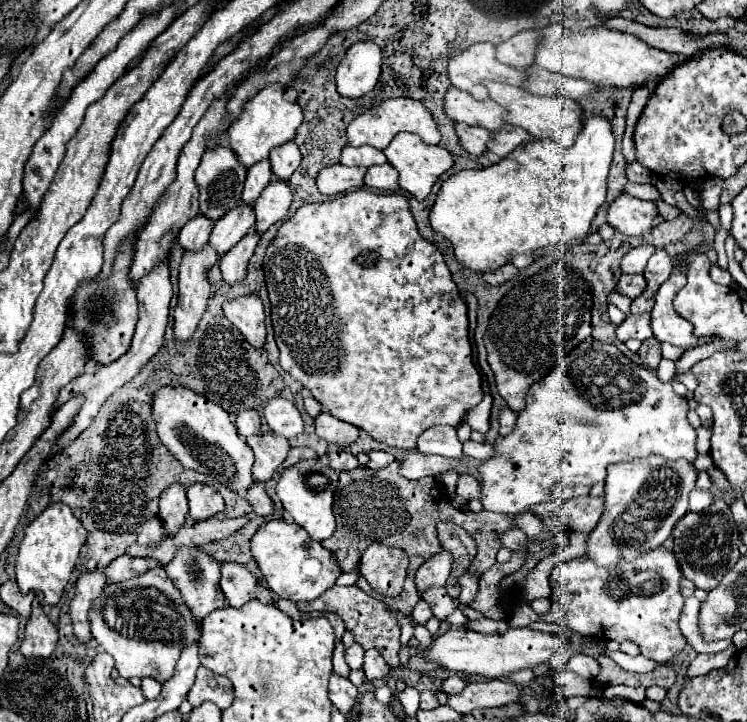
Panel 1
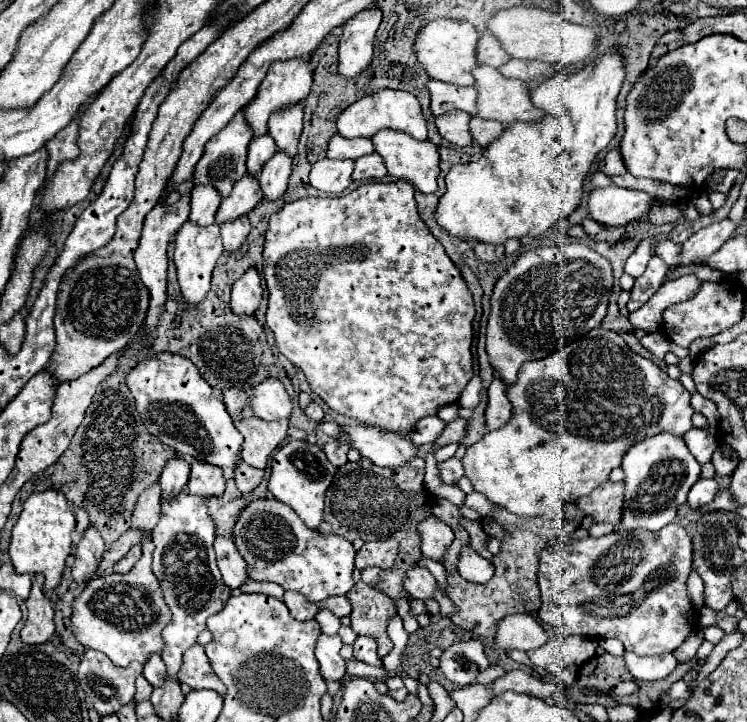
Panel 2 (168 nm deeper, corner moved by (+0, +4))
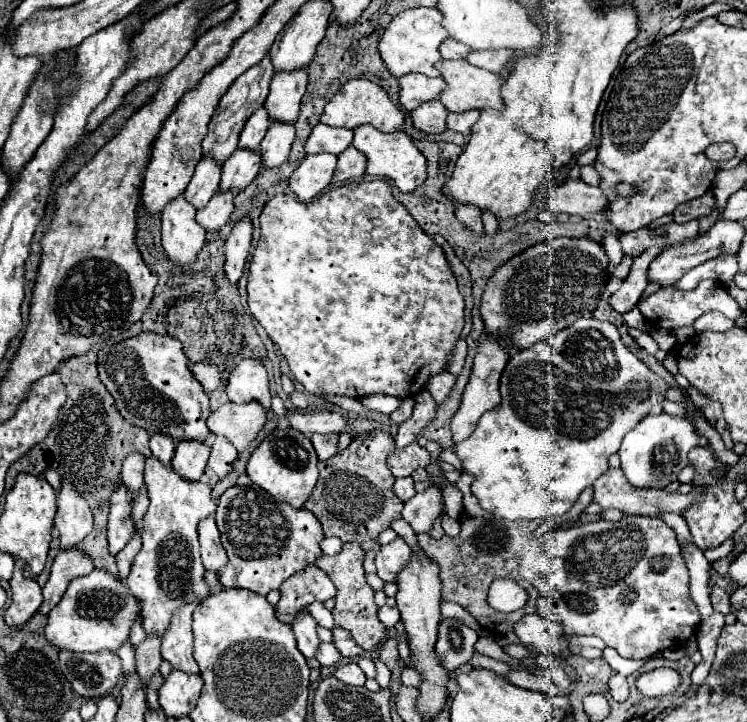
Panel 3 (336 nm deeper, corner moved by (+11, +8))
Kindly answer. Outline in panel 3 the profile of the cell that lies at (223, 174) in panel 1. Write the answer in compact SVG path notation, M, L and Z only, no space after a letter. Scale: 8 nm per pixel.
M268 54L262 58L260 64L248 68L248 72L244 72L240 78L236 78L236 82L228 88L228 92L222 96L220 106L214 114L214 118L210 120L210 128L208 134L202 142L204 152L210 152L218 162L224 162L238 146L238 136L246 124L246 120L252 116L252 112L256 108L260 108L268 96L268 88L270 88L270 80L274 76L274 68L272 62L268 60Z

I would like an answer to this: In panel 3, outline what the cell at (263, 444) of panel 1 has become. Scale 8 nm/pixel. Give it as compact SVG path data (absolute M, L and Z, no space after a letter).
M226 402L208 416L206 424L214 434L226 436L238 452L244 452L266 424L266 410L256 402Z

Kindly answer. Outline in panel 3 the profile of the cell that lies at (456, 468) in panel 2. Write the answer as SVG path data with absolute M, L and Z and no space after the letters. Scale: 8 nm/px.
M412 442L404 448L394 448L392 456L388 456L388 468L392 476L410 476L416 468L426 468L430 462L428 452L418 444Z

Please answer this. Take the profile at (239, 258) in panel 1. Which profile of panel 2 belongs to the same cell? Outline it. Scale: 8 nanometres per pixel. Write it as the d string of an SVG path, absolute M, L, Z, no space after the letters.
M241 216L235 222L221 224L221 238L223 238L225 252L237 252L241 244L247 240L249 230L251 230L251 224L247 216Z

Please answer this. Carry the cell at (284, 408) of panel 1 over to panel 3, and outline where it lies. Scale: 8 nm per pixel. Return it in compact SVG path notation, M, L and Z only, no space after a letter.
M240 360L226 380L226 394L236 404L258 402L262 408L270 410L270 390L268 374L262 362L258 360Z

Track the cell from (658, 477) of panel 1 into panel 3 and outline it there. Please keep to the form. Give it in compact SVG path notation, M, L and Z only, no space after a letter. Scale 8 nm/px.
M662 412L660 416L646 416L644 420L640 420L640 424L636 424L636 428L624 436L618 454L622 460L622 470L634 486L638 488L652 486L662 490L666 484L676 480L680 470L688 464L686 454L692 448L704 444L708 444L708 440L698 434L688 414L672 416Z

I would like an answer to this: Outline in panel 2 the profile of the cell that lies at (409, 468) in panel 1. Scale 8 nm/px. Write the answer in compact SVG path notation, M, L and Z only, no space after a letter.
M365 424L343 426L349 434L353 448L361 452L363 458L369 458L373 464L383 468L401 468L407 460L417 456L417 446L411 444L407 436L395 432L383 432Z

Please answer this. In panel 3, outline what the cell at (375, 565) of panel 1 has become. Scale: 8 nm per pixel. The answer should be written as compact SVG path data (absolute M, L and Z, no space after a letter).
M350 542L350 544L342 546L340 554L336 554L336 556L320 556L320 560L316 560L316 564L332 578L332 582L336 586L338 602L336 602L336 606L332 610L336 626L346 628L360 648L372 650L374 646L378 646L382 640L388 638L388 630L376 616L378 606L372 602L374 590L368 586L368 582L364 578L362 560L364 560L364 552L360 550L358 544Z

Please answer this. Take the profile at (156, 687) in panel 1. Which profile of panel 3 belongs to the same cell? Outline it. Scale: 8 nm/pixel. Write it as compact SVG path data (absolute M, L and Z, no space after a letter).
M138 604L138 616L136 616L134 624L132 624L132 634L130 634L130 640L132 640L134 648L140 644L140 640L144 640L144 636L146 636L146 632L142 628L142 616L140 616L140 604Z

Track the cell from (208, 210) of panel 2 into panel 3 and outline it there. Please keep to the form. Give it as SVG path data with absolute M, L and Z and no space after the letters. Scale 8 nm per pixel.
M204 156L196 164L196 172L184 194L190 204L194 204L196 208L204 208L208 200L216 194L218 184L220 184L220 166L222 164L216 164L212 156Z

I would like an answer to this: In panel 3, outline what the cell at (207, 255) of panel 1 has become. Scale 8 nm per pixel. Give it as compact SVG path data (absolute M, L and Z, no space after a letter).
M184 194L170 200L162 210L162 246L176 264L192 264L204 244L206 232L196 224L196 208L184 200Z

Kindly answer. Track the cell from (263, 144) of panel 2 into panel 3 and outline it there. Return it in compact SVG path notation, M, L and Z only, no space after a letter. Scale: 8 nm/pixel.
M262 106L262 108L258 108L258 112L254 112L254 114L248 118L248 122L246 122L246 126L244 126L242 134L240 134L238 148L258 150L258 148L260 148L262 138L266 136L268 126L270 126L270 120L268 120L268 110Z

